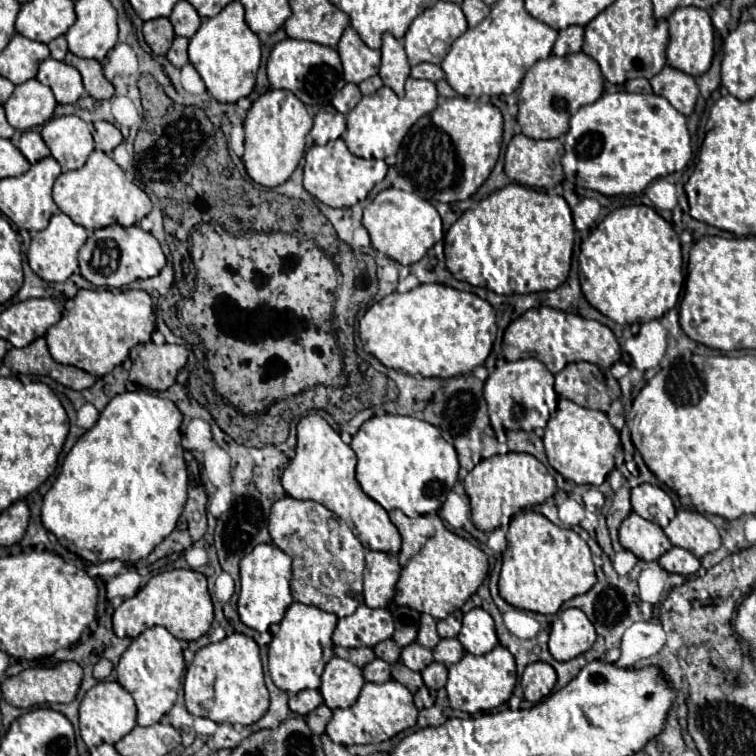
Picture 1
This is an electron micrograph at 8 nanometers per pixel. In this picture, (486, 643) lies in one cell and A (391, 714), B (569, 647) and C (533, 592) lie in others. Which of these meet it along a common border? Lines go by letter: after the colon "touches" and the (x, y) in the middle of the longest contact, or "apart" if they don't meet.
A: apart
B: apart
C: apart

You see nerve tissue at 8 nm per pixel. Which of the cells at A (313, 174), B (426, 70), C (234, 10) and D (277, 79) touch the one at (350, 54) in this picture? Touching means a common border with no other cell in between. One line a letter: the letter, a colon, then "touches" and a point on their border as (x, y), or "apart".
A: apart
B: apart
C: apart
D: touches (341, 64)

